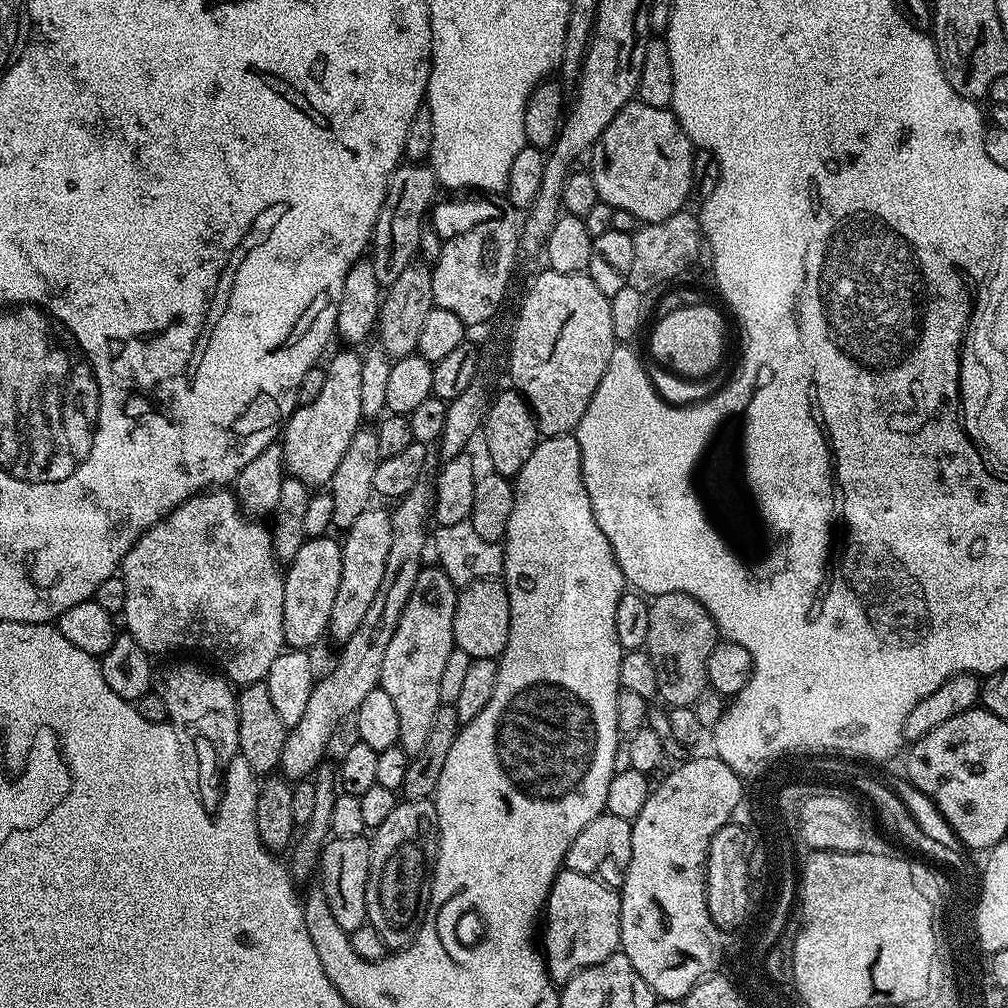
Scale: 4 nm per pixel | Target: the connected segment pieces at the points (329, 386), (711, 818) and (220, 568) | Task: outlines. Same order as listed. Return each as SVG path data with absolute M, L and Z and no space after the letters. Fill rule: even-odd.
M356 350L344 351L348 352L338 353L329 364L326 364L322 390L318 393L318 398L314 398L314 402L309 404L300 404L282 429L284 466L287 475L309 486L328 486L330 484L332 475L343 454L346 453L346 448L350 446L351 439L354 438L355 432L362 428L362 356Z
M715 754L700 756L697 760L688 758L675 766L677 768L657 788L655 785L655 788L649 791L646 806L642 806L642 810L636 815L636 819L632 821L632 857L630 858L630 866L626 870L624 887L619 889L618 895L620 898L620 942L626 958L630 958L630 966L634 966L634 970L638 970L642 982L646 982L646 986L650 986L650 990L659 999L683 1001L684 996L687 995L691 988L711 973L709 957L712 950L708 948L710 927L708 927L706 922L709 920L709 915L702 914L702 900L707 896L705 863L708 858L708 848L711 846L711 840L718 834L718 830L722 829L724 824L732 819L731 815L734 808L740 800L745 798L745 794L738 774L734 770L730 770L730 766L726 766L726 762L722 762L720 757Z
M217 486L211 490L205 490L196 496L183 500L181 504L164 519L157 522L152 528L145 532L130 546L130 550L124 556L122 565L122 579L126 586L126 602L122 619L126 627L127 635L142 646L153 657L159 658L167 652L201 652L204 656L209 656L213 660L211 663L233 685L245 686L258 683L265 679L270 666L274 660L285 651L286 645L283 638L283 586L284 572L282 571L281 561L276 559L276 551L272 545L272 533L267 527L264 528L259 519L247 515L240 503L236 501L235 491L229 490L224 486Z

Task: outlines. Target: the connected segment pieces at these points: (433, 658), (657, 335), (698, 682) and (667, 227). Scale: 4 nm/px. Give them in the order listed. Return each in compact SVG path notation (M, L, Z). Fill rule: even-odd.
M439 570L421 571L419 578L414 582L414 588L410 590L406 610L402 610L402 616L398 618L394 638L390 638L390 646L386 646L386 654L382 657L382 674L378 687L386 690L386 695L394 702L394 714L398 718L398 734L400 735L398 744L409 754L417 754L422 750L426 738L429 737L435 711L441 705L438 685L442 679L442 670L446 667L446 658L450 658L456 642L452 627L457 595L457 585L452 583L447 574Z
M701 302L683 310L673 310L657 321L652 328L648 348L662 367L696 380L699 376L710 375L719 366L724 356L724 316L718 309Z
M667 592L661 596L655 597L649 603L650 610L650 634L646 651L650 662L654 662L654 670L658 674L658 696L665 700L665 705L674 708L687 708L695 705L696 699L700 697L708 688L708 675L706 674L706 662L710 662L710 650L718 643L718 633L716 624L710 618L706 606L690 594L681 592Z
M681 210L662 222L637 227L632 233L632 241L634 259L630 265L627 287L638 290L642 294L648 294L651 288L659 289L667 285L672 282L667 280L682 275L688 267L692 268L695 265L699 244L702 241L700 222L693 213L691 216L688 210Z

